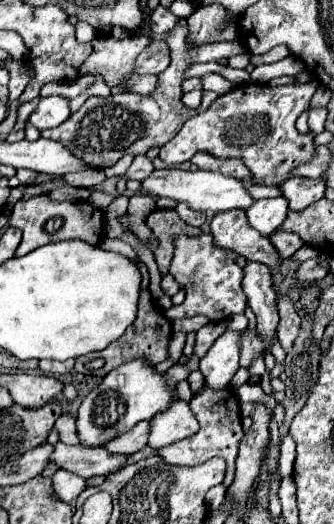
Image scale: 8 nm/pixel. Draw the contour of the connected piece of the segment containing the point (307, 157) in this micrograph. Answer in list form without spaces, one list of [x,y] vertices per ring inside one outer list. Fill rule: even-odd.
[[[244,82],[218,96],[206,112],[190,116],[180,132],[162,146],[160,158],[166,164],[190,160],[196,152],[208,152],[216,158],[242,158],[258,186],[280,186],[292,176],[292,170],[310,162],[316,152],[314,134],[300,134],[294,126],[300,112],[310,108],[310,98],[318,84],[268,86]]]

